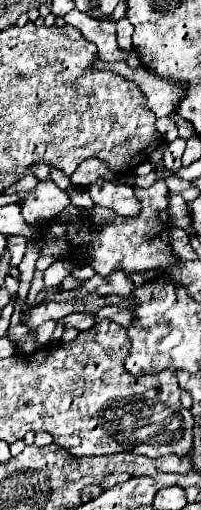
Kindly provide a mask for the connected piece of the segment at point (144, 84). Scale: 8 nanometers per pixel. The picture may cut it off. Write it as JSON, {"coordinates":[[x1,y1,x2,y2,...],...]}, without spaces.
{"coordinates":[[95,58,95,68,107,68,115,74,123,74,127,80,135,82,141,92,149,98,149,110,155,116,169,116,175,112,175,100,179,100,179,88,175,84,167,84,167,80,159,80,153,72,147,72,147,68,127,68,127,64,101,64,101,60]]}

